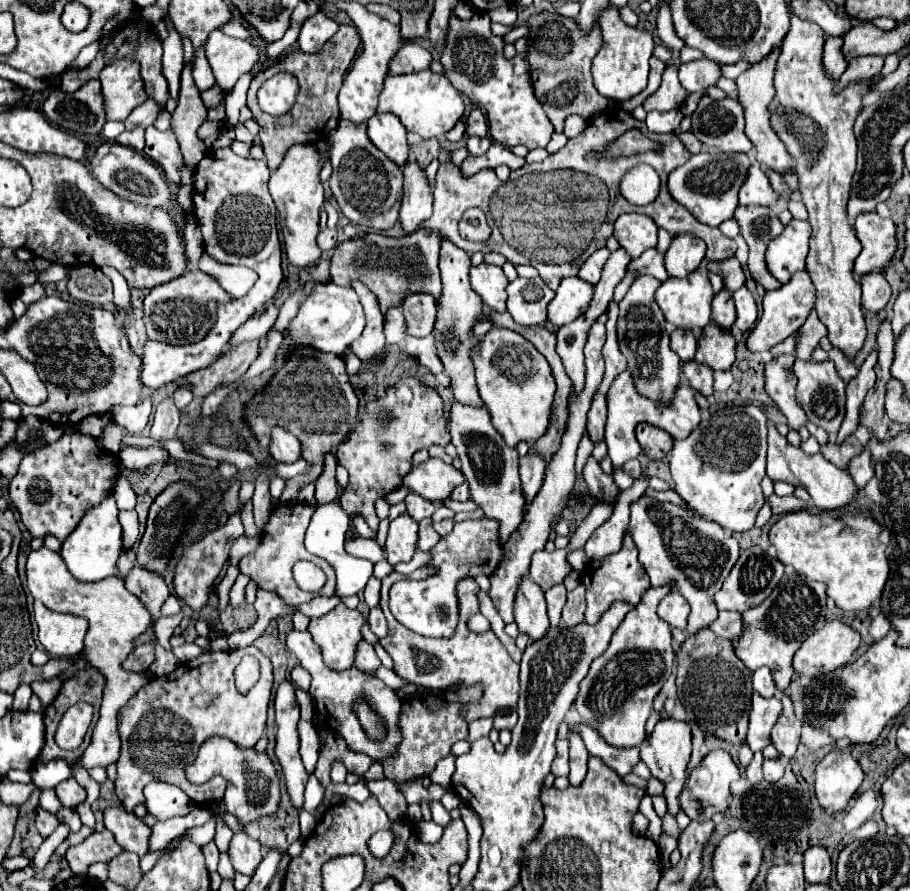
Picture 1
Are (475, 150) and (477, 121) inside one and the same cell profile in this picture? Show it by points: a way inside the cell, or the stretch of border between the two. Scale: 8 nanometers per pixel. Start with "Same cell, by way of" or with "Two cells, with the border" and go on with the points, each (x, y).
Two cells, with the border (466, 134), (481, 137), (489, 135)

